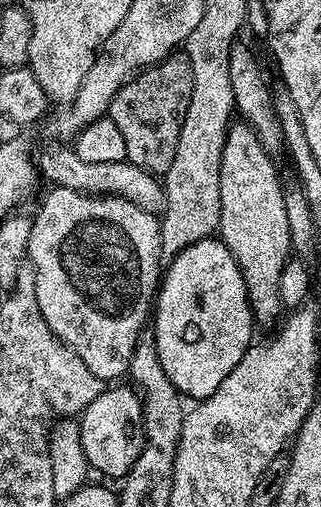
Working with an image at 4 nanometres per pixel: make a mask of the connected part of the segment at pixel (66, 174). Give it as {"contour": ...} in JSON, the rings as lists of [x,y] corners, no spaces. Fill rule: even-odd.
{"contour":[[[66,148],[44,151],[42,155],[37,155],[36,165],[45,177],[47,174],[51,178],[51,183],[67,186],[79,194],[123,198],[151,212],[157,211],[164,202],[163,183],[144,168],[133,166],[128,161],[116,164],[84,164],[84,160],[80,160],[80,156],[76,156],[73,149]]]}

